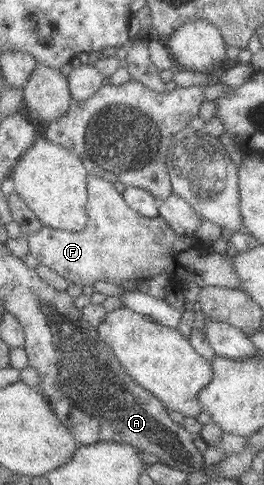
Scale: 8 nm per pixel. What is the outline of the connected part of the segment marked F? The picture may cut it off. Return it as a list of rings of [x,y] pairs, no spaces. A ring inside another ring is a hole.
[[[90,175],[90,215],[91,220],[87,230],[83,232],[59,231],[45,227],[39,232],[28,236],[31,255],[49,268],[56,270],[76,284],[93,284],[96,281],[126,282],[127,280],[140,283],[159,276],[161,272],[169,274],[172,284],[183,286],[182,280],[193,281],[201,288],[207,286],[226,286],[227,288],[241,289],[242,280],[236,267],[234,257],[229,253],[210,252],[211,247],[197,236],[184,236],[168,223],[163,215],[149,218],[129,206],[124,192],[117,190],[115,181],[107,180],[102,176]]]

